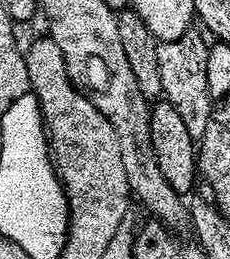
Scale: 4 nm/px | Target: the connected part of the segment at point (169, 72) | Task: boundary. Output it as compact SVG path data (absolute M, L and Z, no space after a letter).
M189 31L173 41L159 42L154 54L154 69L156 65L156 73L160 76L160 89L164 92L161 93L163 100L170 102L174 111L178 111L186 131L197 143L202 139L202 135L206 135L206 123L210 123L214 108L214 99L210 95L206 79L209 48L209 42L204 42L195 31Z

